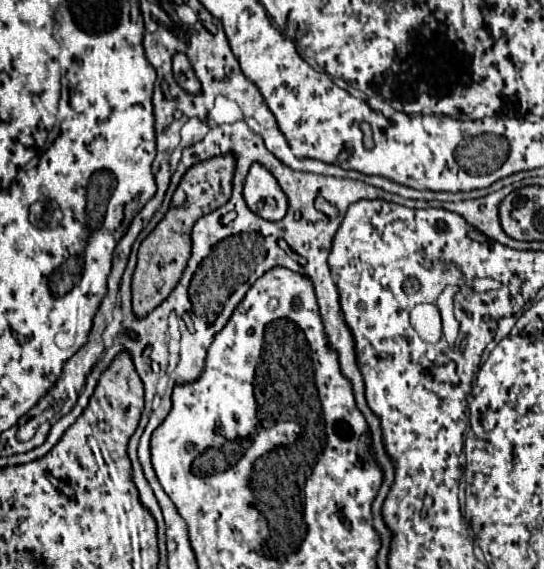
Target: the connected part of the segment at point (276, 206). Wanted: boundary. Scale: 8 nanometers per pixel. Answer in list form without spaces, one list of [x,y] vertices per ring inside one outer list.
[[[254,163],[244,179],[246,205],[268,221],[280,221],[288,211],[288,199],[276,177],[260,163]]]

